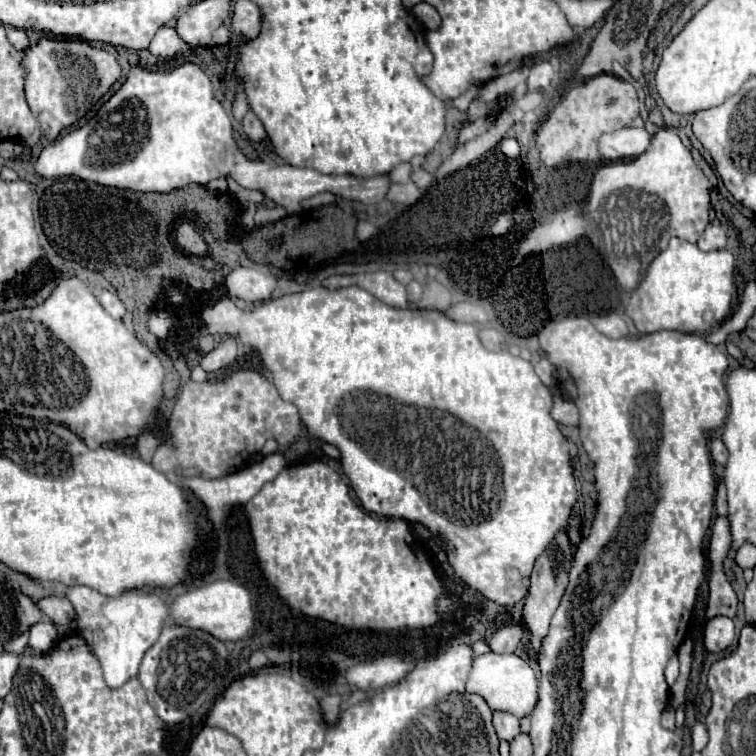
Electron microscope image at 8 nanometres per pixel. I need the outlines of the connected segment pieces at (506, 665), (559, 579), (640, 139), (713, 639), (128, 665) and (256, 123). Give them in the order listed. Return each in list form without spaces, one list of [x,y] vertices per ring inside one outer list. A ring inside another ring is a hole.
[[[488,652],[474,660],[474,666],[468,674],[466,688],[474,694],[482,694],[492,710],[504,710],[514,714],[516,718],[528,716],[538,702],[538,678],[528,660],[516,654],[496,654]]]
[[[560,530],[554,540],[546,546],[546,550],[538,556],[534,570],[532,570],[532,584],[530,584],[530,592],[524,604],[524,620],[530,626],[530,642],[528,642],[528,654],[530,656],[538,656],[540,652],[540,642],[542,638],[548,634],[548,626],[550,626],[550,618],[554,616],[560,598],[568,586],[568,570],[572,564],[572,546],[570,546],[570,538],[568,538],[568,530]]]
[[[620,128],[602,134],[596,142],[600,156],[606,160],[636,158],[650,144],[650,134],[644,128]]]
[[[714,616],[708,620],[706,624],[706,632],[704,632],[704,646],[708,652],[722,652],[728,650],[730,644],[736,638],[736,630],[734,630],[734,622],[726,616]]]
[[[88,586],[68,588],[68,598],[78,612],[78,632],[86,638],[90,650],[98,656],[104,680],[110,688],[122,686],[138,674],[142,654],[158,640],[168,618],[166,602],[152,590],[126,590],[120,596],[104,596]]]
[[[250,110],[246,112],[242,126],[244,126],[244,132],[246,132],[246,136],[248,136],[250,140],[254,140],[254,142],[260,142],[260,140],[264,140],[264,136],[266,136],[266,130],[264,130],[262,122],[256,118],[256,114],[254,114],[254,112],[250,112]]]

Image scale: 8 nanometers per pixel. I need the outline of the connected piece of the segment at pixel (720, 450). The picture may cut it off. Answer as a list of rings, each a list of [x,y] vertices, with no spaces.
[[[714,440],[712,444],[710,444],[710,452],[712,452],[712,458],[714,458],[714,462],[718,462],[718,464],[726,464],[726,460],[728,460],[728,452],[726,452],[726,446],[722,444],[722,442],[718,442],[718,440]]]

